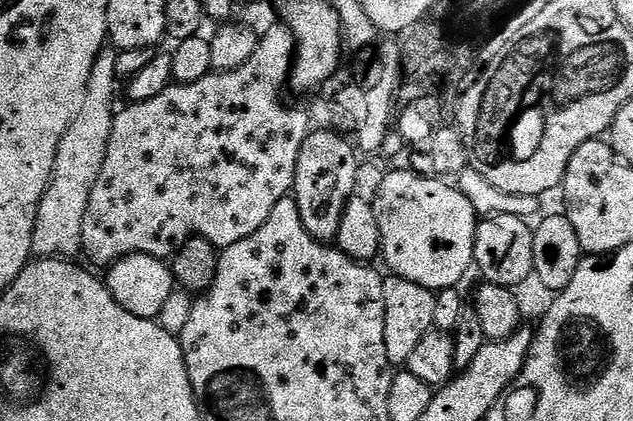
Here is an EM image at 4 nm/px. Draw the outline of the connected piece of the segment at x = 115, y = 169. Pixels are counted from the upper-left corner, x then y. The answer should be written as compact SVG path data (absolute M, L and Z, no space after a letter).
M275 24L261 31L256 52L248 56L244 64L235 70L219 70L206 74L192 84L172 84L160 92L160 96L152 96L152 100L130 102L114 115L112 136L108 140L108 152L104 156L104 168L100 168L100 176L92 188L92 196L88 196L88 212L84 212L84 232L82 233L82 254L95 262L95 267L109 268L129 254L147 254L163 260L173 259L178 250L192 237L207 238L216 248L225 248L244 240L244 236L252 236L256 228L260 228L272 216L272 208L280 204L280 200L293 191L296 176L296 160L300 154L300 144L310 135L308 114L305 109L297 110L294 106L286 106L282 99L282 89L287 89L290 81L292 61L294 59L294 37L286 26Z

